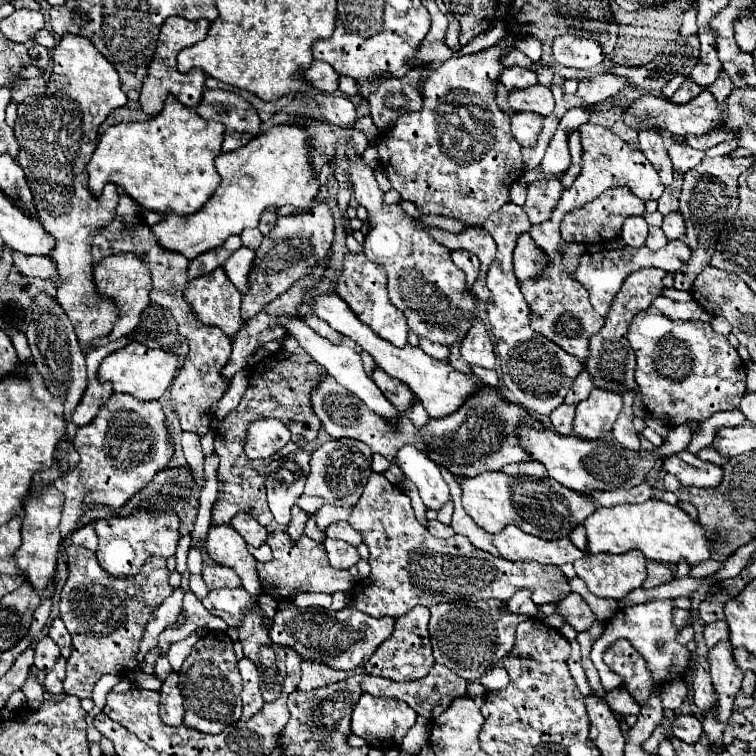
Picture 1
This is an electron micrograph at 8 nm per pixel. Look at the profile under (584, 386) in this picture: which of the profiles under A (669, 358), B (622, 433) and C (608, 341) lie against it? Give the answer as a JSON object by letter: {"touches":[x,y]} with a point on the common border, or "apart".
{"A":"apart","B":"apart","C":{"touches":[591,376]}}

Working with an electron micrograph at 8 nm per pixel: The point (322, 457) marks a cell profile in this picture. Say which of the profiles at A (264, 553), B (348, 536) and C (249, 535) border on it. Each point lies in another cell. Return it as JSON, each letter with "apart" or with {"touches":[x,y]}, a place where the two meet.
{"A":"apart","B":"apart","C":"apart"}

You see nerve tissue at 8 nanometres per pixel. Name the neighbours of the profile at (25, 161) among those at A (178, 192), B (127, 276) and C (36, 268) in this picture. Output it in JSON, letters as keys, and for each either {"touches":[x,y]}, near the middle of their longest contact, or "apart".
{"A":{"touches":[88,175]},"B":{"touches":[107,297]},"C":{"touches":[56,269]}}

